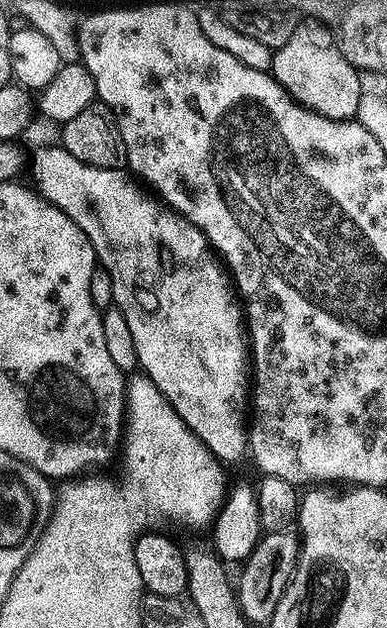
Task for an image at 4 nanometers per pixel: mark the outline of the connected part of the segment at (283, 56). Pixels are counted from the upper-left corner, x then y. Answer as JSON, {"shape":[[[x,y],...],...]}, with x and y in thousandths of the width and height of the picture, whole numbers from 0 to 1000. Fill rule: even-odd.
{"shape":[[[773,35],[755,59],[744,59],[744,65],[734,65],[734,72],[708,81],[703,118],[711,129],[778,170],[848,189],[904,193],[917,188],[922,167],[941,146],[938,121],[925,108],[897,97],[889,84],[879,84],[860,53],[835,37]]]}

